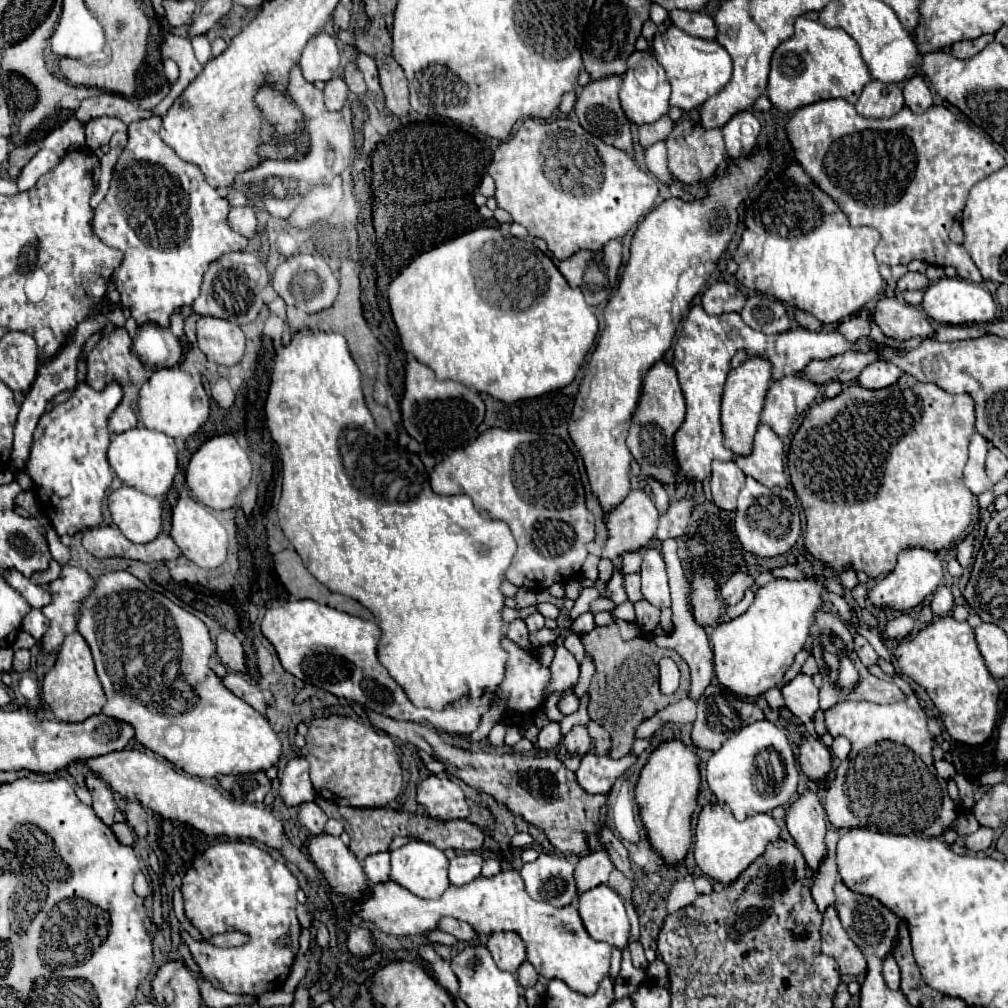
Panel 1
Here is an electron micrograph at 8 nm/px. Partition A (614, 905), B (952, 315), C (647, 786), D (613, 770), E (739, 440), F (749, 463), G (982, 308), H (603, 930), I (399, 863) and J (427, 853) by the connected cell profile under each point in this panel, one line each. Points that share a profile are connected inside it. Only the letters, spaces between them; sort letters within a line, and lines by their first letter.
A H
B G
C
D
E
F
I J

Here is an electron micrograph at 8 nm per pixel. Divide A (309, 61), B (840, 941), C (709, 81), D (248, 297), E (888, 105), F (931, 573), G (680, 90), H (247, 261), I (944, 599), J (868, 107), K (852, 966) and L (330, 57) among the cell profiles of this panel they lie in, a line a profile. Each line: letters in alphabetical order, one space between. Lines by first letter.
A L
B K
C G
D H
E J
F
I

